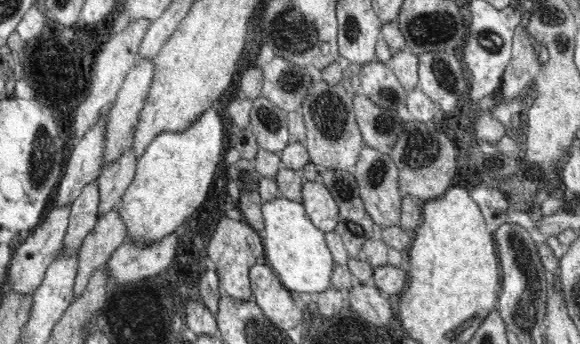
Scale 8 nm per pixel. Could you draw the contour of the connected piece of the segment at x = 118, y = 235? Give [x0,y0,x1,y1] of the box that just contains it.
[74,211,127,299]

